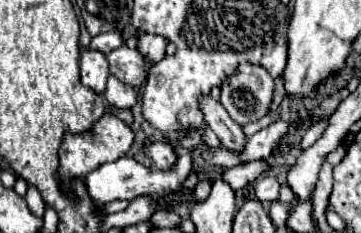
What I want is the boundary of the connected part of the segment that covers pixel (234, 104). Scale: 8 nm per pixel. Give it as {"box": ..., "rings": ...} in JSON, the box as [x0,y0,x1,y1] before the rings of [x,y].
{"box":[220,63,274,125],"rings":[[[256,63],[240,67],[222,83],[220,103],[238,125],[248,125],[266,115],[274,93],[274,79]]]}

